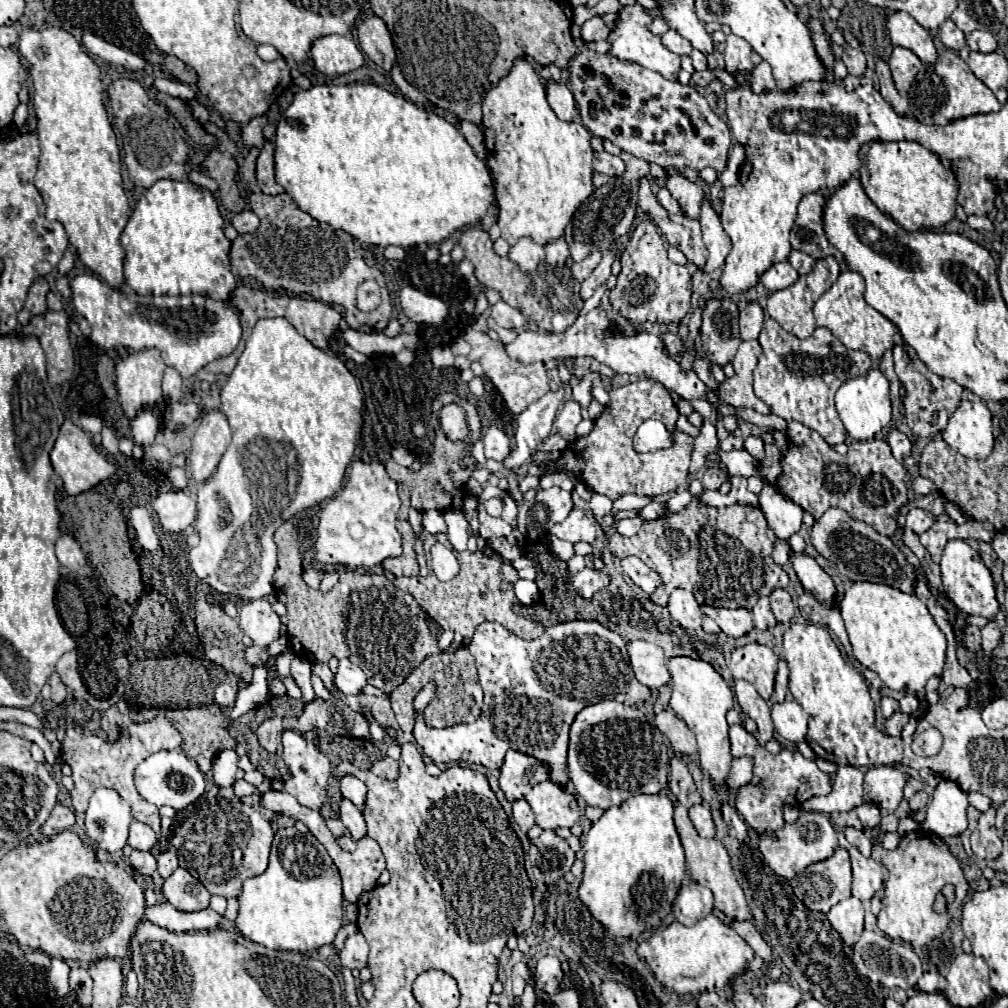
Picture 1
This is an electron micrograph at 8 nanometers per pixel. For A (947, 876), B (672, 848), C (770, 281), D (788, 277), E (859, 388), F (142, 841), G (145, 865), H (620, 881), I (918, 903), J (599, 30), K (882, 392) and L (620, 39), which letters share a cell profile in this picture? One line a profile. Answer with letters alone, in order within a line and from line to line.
A I
B H
C D
E K
F
G
J
L

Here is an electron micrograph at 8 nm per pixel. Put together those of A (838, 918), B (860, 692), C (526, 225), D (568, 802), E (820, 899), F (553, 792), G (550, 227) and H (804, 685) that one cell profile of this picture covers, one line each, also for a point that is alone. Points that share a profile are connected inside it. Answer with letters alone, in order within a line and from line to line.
A
B H
C G
D F
E

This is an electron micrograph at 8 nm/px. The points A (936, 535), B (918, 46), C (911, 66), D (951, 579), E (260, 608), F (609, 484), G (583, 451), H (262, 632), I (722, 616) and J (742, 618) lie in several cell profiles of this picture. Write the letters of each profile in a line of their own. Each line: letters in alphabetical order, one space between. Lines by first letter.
A
B
C
D
E H
F G
I J

